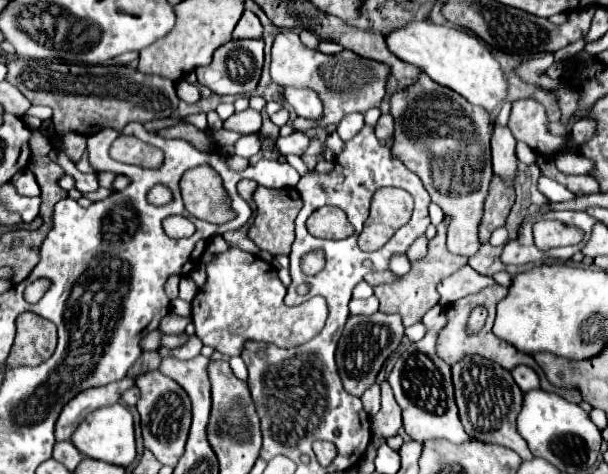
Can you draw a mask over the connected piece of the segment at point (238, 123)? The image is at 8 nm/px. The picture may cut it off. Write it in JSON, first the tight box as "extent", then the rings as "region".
{"extent":[224,108,262,134],"region":[[[248,108],[244,112],[234,112],[228,120],[224,120],[224,128],[238,132],[238,134],[250,134],[250,132],[258,132],[262,126],[262,118],[260,112]]]}

